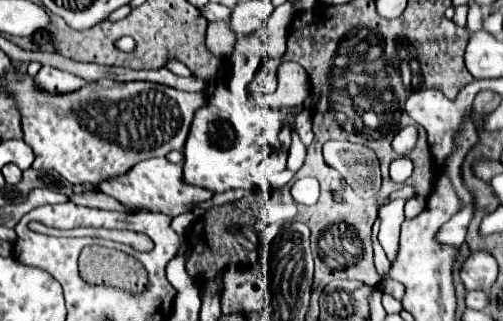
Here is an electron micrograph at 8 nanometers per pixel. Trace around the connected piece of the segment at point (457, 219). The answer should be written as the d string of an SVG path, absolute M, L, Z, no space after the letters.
M474 202L464 206L462 212L458 212L450 222L446 222L446 228L442 228L442 232L438 234L438 240L446 242L446 244L454 244L454 246L464 244L472 216L474 216Z

